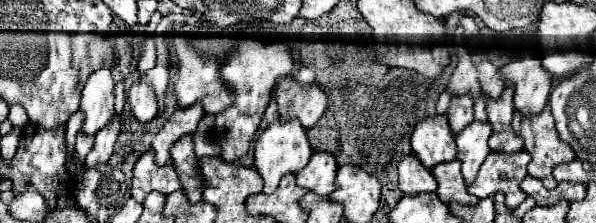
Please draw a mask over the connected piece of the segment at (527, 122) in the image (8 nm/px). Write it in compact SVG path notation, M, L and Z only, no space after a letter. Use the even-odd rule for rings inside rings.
M548 106L536 116L516 112L512 118L512 128L524 138L524 148L532 154L532 162L528 166L530 176L540 178L544 186L552 190L558 184L552 178L552 168L560 162L570 162L574 158L574 150L558 138Z

